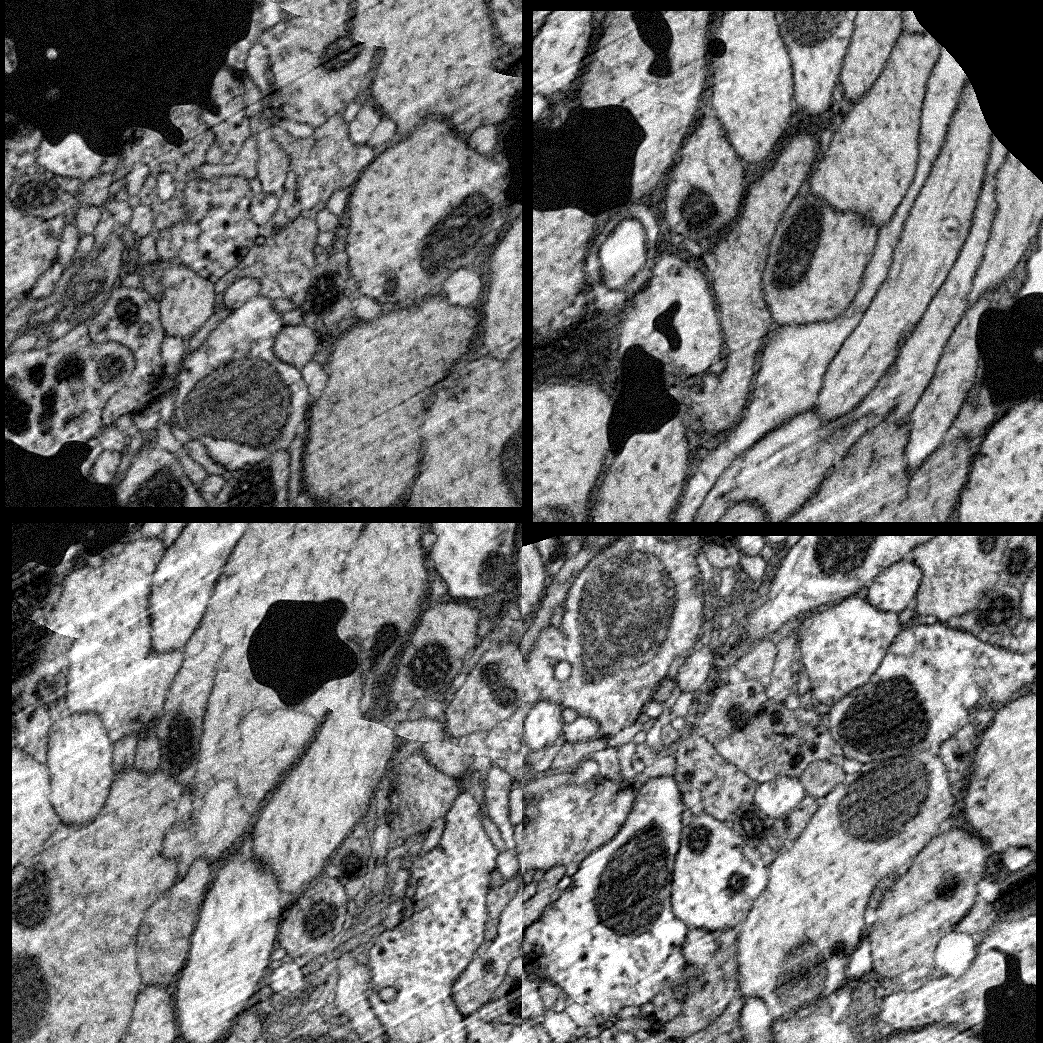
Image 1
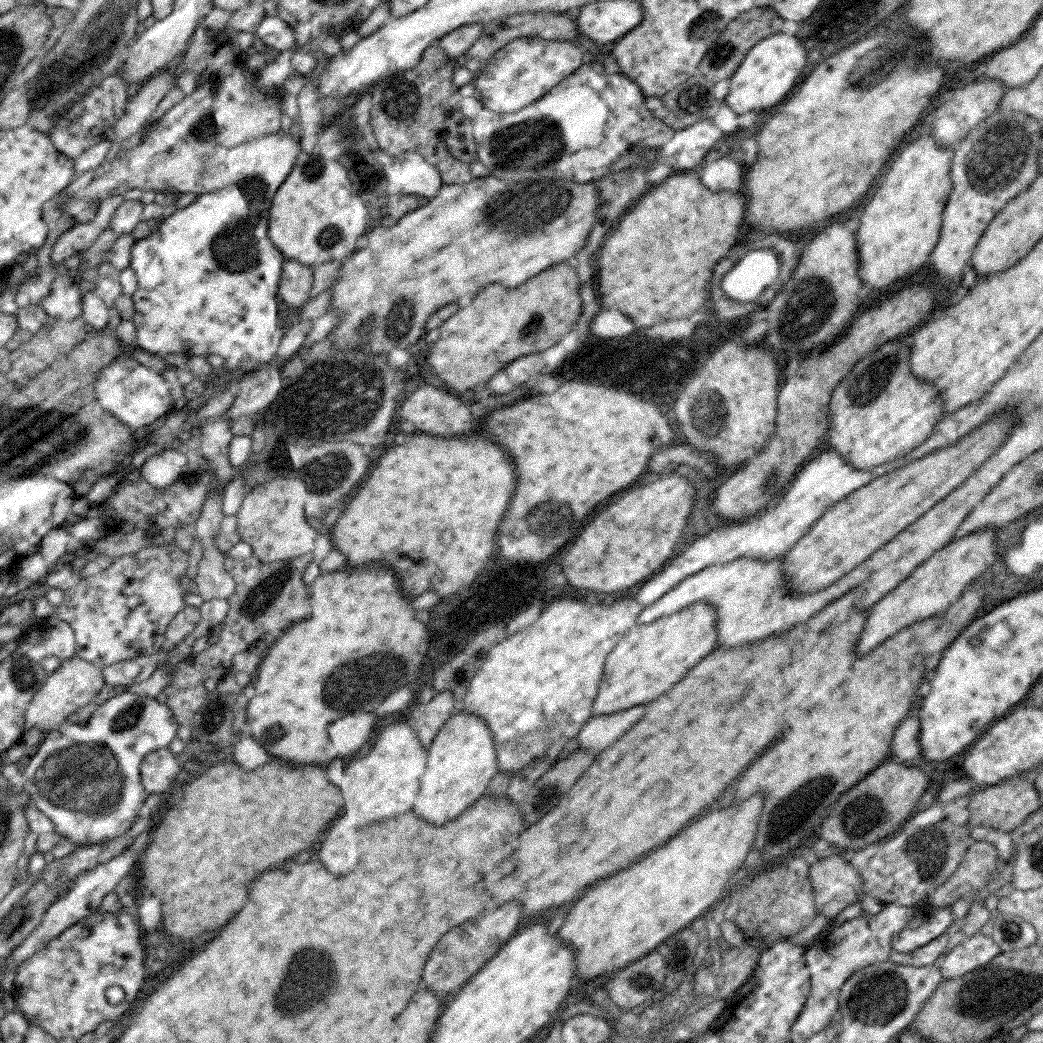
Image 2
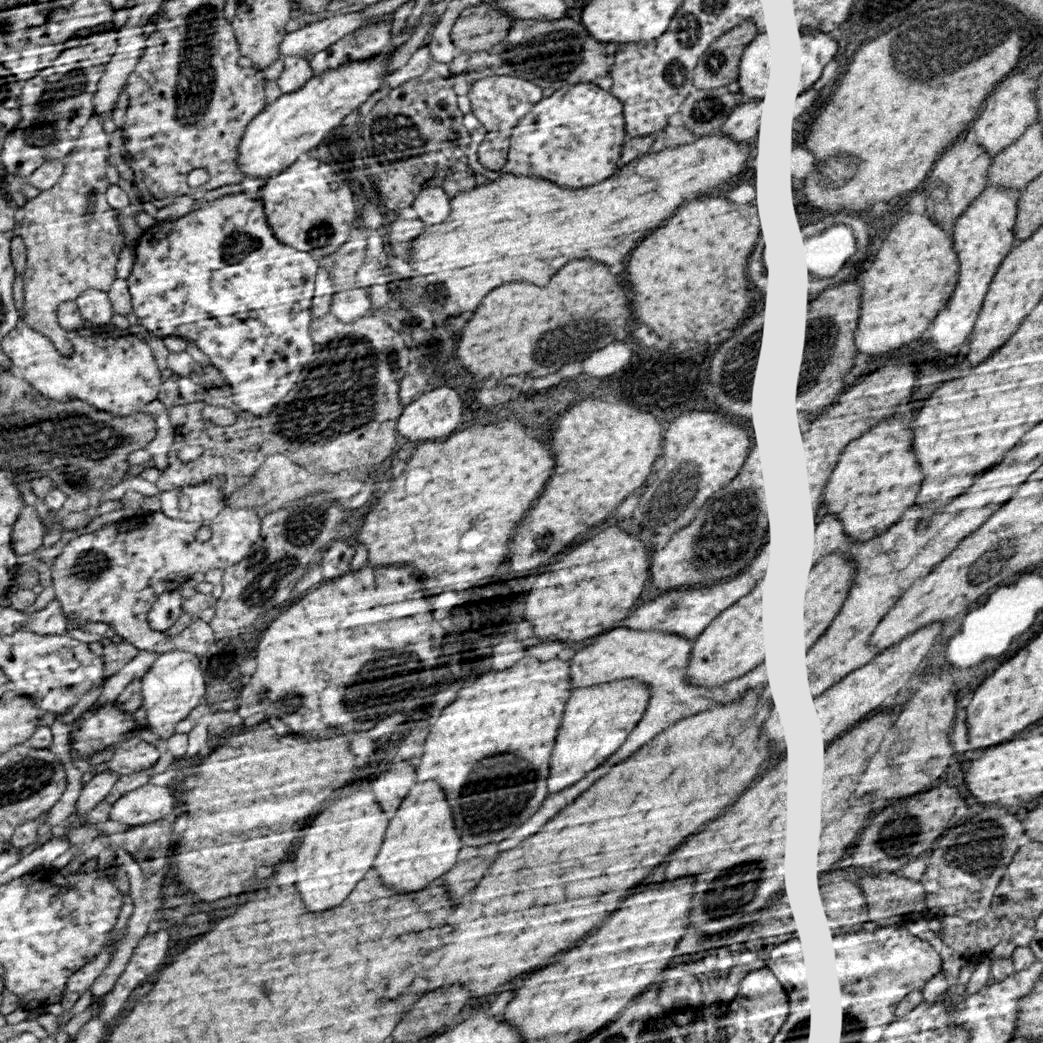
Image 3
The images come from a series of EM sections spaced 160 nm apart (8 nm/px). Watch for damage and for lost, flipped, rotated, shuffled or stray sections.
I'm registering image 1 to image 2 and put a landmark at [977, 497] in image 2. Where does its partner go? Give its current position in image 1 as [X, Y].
[932, 333]

